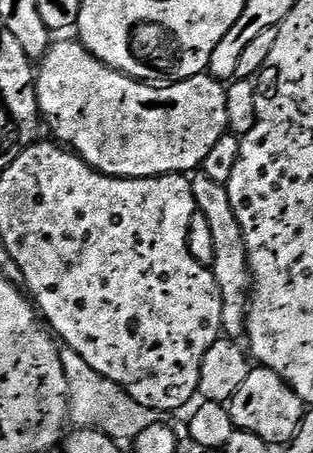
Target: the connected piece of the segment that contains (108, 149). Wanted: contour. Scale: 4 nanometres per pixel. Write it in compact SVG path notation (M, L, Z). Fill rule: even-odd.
M57 39L44 53L34 76L36 106L43 123L63 147L80 156L103 176L137 180L151 176L192 174L203 165L206 154L229 131L226 114L226 88L210 74L157 86L132 80L98 62L79 39Z

